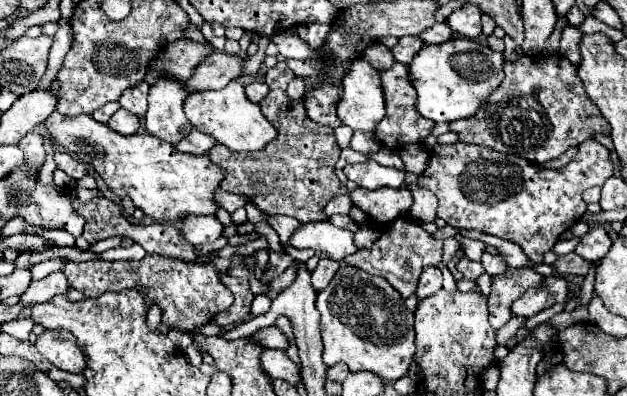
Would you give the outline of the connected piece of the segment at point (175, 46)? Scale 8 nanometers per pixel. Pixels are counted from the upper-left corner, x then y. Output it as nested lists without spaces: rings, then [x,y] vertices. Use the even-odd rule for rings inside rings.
[[[180,38],[180,42],[170,42],[168,50],[160,54],[160,58],[154,62],[152,70],[146,74],[146,82],[152,84],[156,74],[170,74],[178,80],[188,80],[192,76],[192,70],[214,50],[210,42],[194,42],[188,38]]]

